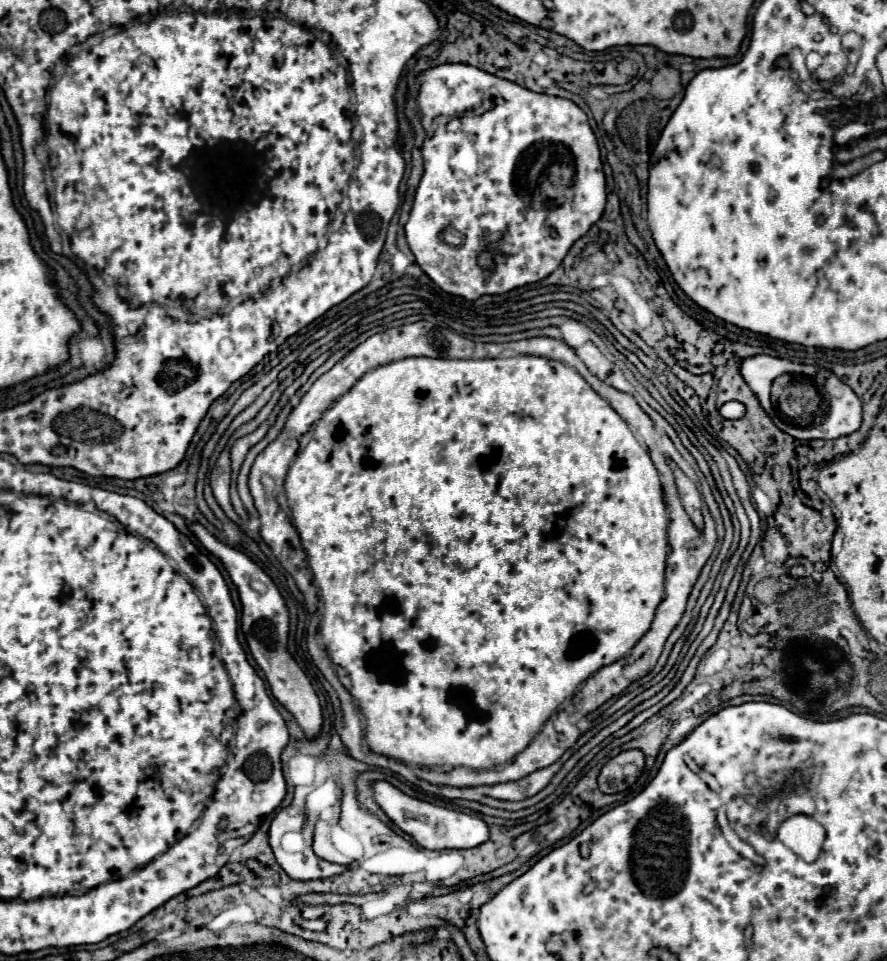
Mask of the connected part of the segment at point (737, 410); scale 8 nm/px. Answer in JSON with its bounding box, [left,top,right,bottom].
[720,402,744,418]

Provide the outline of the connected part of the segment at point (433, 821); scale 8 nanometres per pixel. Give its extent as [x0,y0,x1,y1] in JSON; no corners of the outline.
[374,782,490,850]

